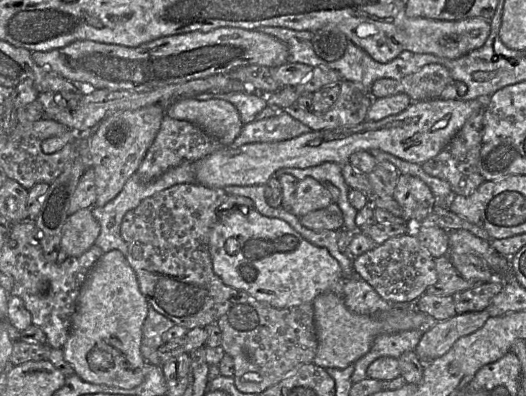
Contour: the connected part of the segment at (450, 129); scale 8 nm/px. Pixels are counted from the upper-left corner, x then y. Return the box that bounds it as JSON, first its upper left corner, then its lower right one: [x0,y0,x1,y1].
[194,98,485,188]

